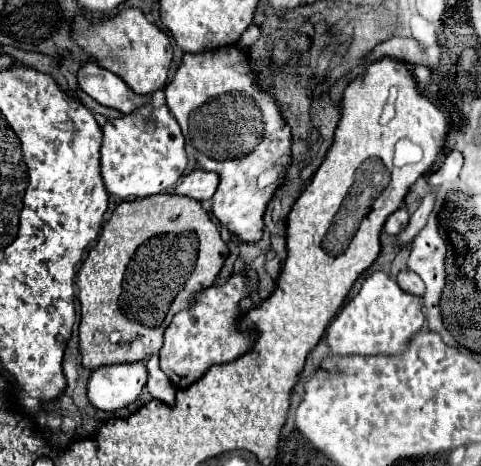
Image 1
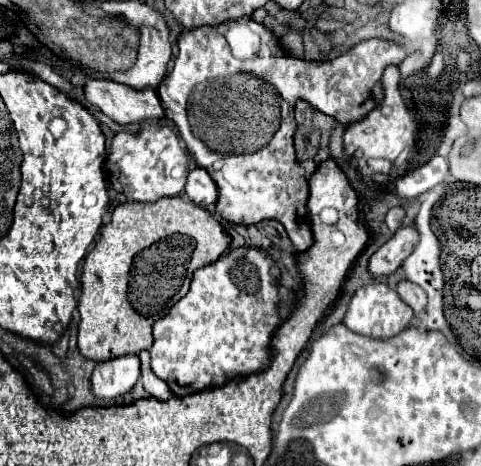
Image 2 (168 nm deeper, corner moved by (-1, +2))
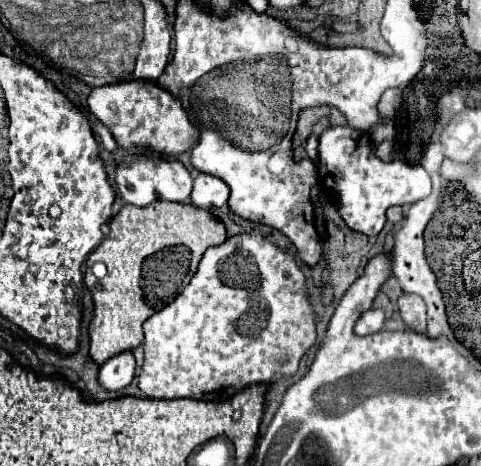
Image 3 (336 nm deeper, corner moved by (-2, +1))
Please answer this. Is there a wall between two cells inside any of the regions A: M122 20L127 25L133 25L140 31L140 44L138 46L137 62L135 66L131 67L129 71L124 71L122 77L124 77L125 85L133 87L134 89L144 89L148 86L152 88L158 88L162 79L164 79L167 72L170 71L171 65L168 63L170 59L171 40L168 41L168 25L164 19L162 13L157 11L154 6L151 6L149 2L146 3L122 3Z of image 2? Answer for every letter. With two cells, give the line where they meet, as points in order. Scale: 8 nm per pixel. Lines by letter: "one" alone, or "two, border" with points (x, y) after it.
A: one

